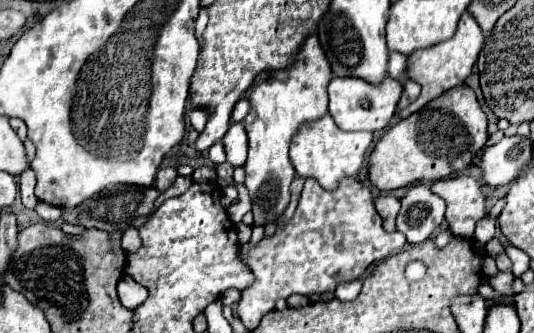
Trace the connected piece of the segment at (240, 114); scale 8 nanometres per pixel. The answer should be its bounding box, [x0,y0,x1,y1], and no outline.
[232,96,252,122]

